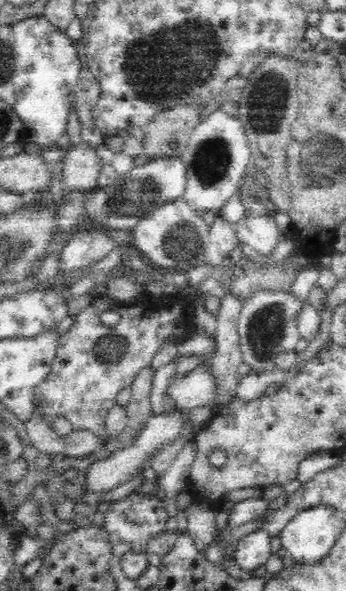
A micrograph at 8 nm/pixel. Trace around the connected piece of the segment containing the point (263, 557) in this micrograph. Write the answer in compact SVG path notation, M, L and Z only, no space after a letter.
M261 527L242 535L234 544L234 555L232 561L242 570L252 571L265 564L271 555L269 540L271 536L266 527Z

